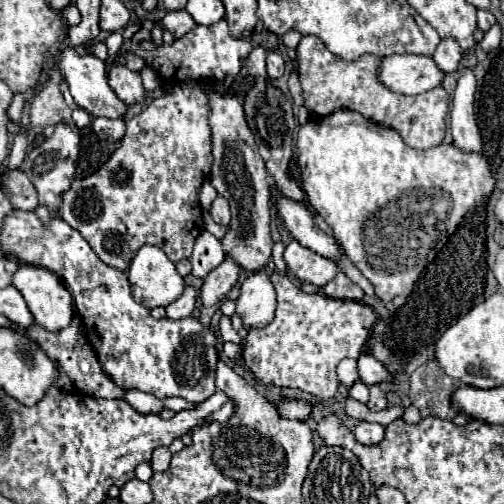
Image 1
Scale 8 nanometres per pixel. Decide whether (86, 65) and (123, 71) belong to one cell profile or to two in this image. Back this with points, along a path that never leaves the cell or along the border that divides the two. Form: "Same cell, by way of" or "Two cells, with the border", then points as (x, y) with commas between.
Two cells, with the border (108, 76), (111, 90), (130, 109)

